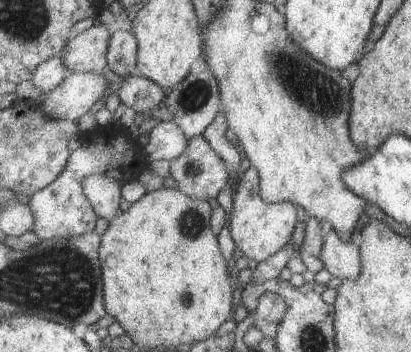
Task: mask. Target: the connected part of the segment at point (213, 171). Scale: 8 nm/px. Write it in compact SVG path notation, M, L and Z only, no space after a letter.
M203 134L196 135L189 140L186 152L171 161L171 176L184 194L206 201L227 186L227 163Z

